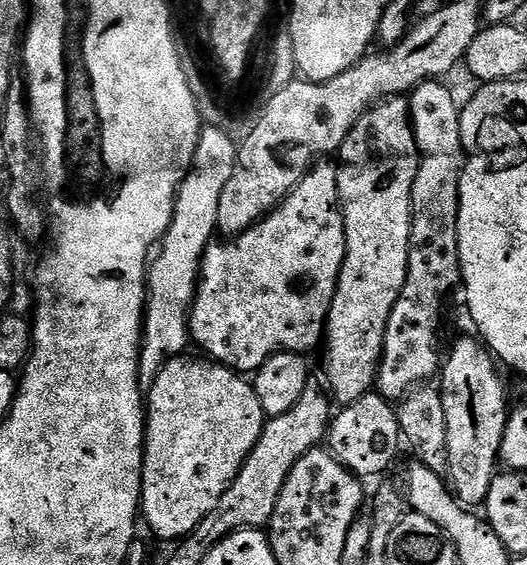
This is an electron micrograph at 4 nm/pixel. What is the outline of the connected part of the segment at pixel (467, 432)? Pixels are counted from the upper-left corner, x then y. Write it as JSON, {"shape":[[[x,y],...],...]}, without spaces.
{"shape":[[[471,336],[460,337],[450,353],[447,356],[445,353],[440,368],[440,391],[447,418],[449,485],[463,506],[482,506],[500,468],[508,407],[495,357],[481,339]]]}

